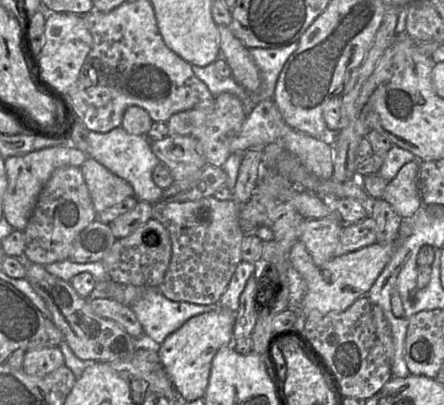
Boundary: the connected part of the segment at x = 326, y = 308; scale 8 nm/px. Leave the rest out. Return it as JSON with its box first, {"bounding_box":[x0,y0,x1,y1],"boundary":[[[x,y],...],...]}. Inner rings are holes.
{"bounding_box":[289,240,394,315],"boundary":[[[301,240],[296,242],[289,254],[290,263],[307,283],[307,293],[299,311],[308,315],[313,310],[318,310],[323,314],[346,310],[359,297],[367,295],[377,277],[390,261],[394,246],[394,244],[376,242],[356,251],[333,257],[323,266],[317,266],[305,244]]]}

